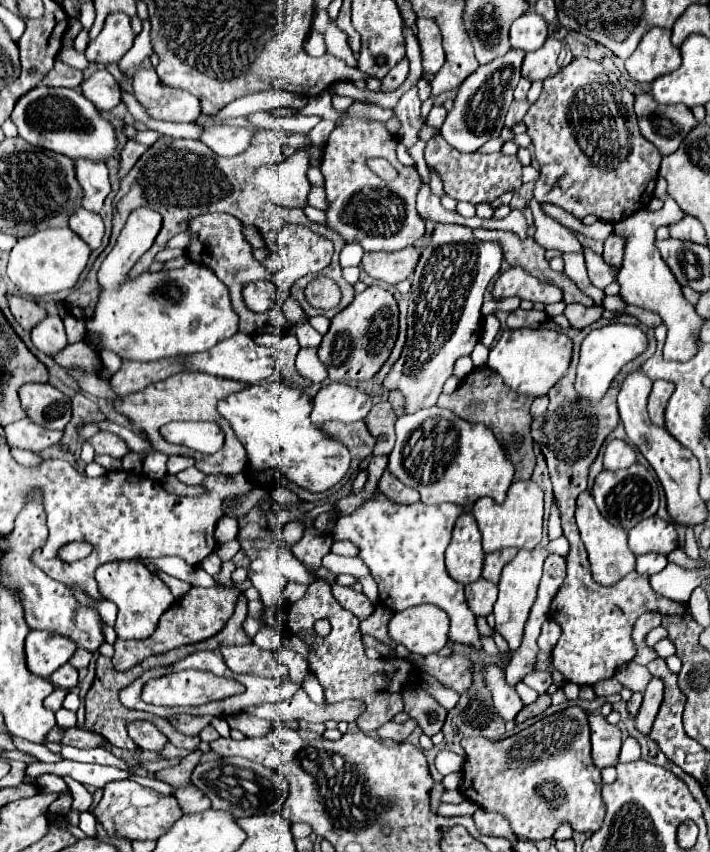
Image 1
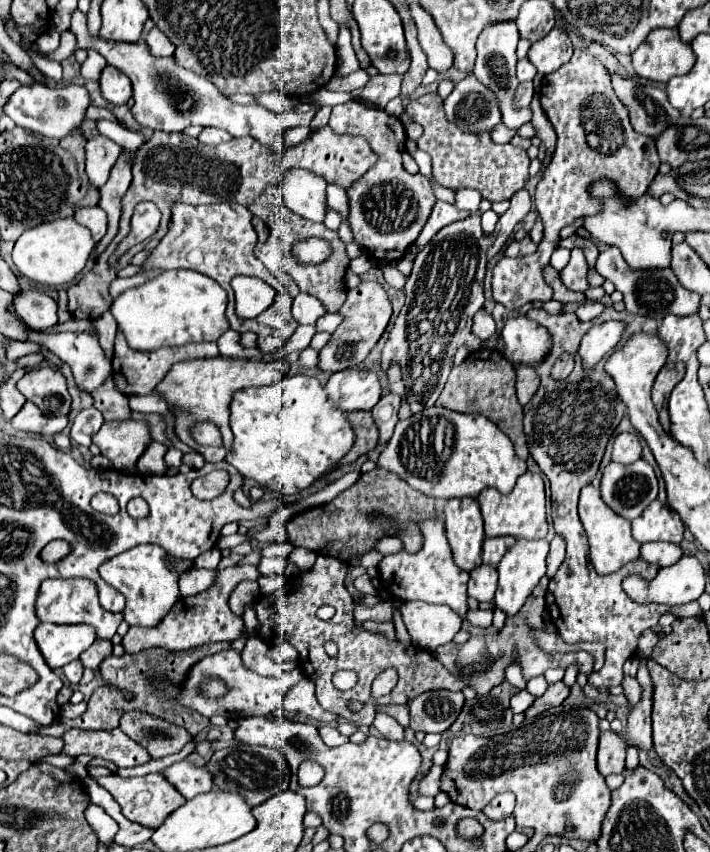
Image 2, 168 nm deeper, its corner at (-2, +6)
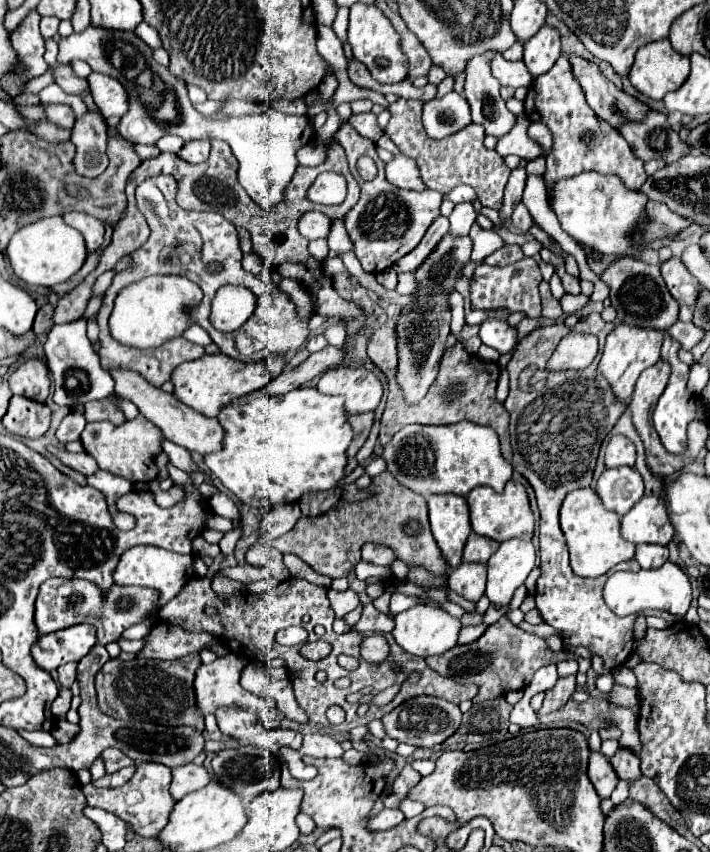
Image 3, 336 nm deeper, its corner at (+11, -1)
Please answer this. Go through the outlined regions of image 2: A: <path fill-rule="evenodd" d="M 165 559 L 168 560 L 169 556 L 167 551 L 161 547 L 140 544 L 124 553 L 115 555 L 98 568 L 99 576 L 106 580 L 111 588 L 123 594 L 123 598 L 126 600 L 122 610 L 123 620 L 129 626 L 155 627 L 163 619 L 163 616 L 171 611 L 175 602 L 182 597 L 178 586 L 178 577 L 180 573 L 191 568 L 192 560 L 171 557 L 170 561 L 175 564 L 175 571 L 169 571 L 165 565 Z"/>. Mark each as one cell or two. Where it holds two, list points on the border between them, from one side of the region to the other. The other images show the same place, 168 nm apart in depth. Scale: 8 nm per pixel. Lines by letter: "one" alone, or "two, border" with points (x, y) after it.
A: one

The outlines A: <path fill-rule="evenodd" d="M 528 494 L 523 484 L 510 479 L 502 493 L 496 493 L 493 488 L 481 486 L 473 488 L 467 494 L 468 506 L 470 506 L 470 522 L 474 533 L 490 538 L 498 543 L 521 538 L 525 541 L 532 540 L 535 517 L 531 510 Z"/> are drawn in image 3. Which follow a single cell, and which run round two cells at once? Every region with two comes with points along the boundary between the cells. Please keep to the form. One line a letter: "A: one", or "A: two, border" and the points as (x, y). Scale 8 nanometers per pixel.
A: one

